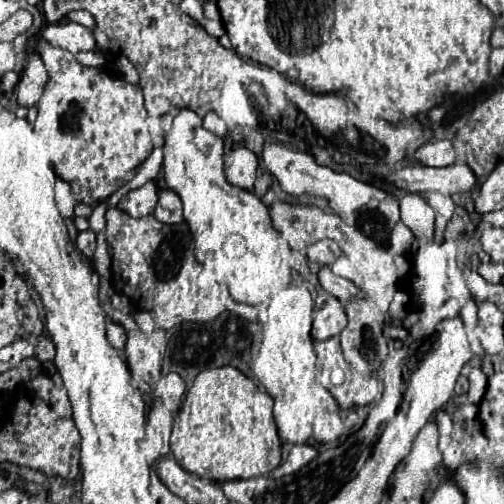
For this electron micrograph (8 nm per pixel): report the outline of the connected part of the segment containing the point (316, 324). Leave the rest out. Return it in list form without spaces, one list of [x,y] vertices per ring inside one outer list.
[[[335,298],[327,300],[313,318],[313,340],[327,340],[339,336],[339,332],[347,326],[347,312],[343,312],[343,304]]]

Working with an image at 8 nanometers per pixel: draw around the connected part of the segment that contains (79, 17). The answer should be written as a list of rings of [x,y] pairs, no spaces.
[[[75,10],[75,12],[71,12],[69,16],[71,16],[71,20],[75,20],[75,22],[79,22],[79,24],[83,24],[83,26],[85,26],[85,28],[89,28],[89,30],[93,30],[93,28],[95,28],[95,20],[93,20],[93,16],[91,16],[89,12],[85,12],[85,10]]]

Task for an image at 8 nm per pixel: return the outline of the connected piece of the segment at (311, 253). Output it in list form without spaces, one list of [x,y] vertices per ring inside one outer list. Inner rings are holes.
[[[319,240],[307,246],[307,258],[321,266],[331,266],[341,254],[341,248],[333,240]]]

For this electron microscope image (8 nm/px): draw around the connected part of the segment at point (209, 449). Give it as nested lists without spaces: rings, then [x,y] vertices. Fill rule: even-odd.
[[[237,368],[201,370],[173,418],[171,454],[181,468],[203,480],[257,478],[281,464],[281,440],[273,420],[273,400]]]

